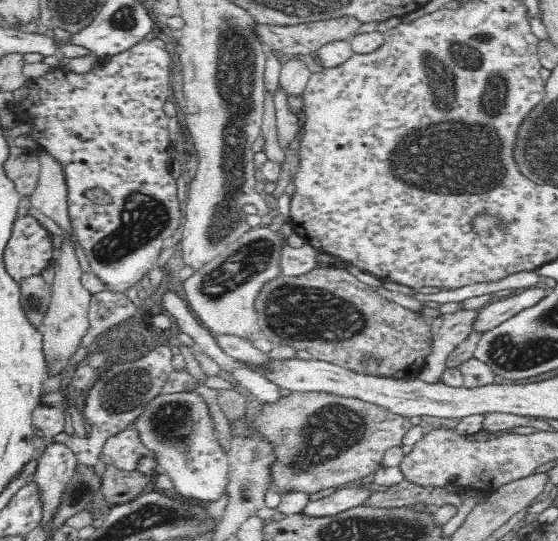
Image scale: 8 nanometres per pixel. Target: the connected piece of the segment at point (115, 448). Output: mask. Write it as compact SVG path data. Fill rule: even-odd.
M127 428L109 437L102 452L107 461L113 462L117 468L131 471L137 470L137 465L147 454L147 449L141 443L138 433L132 428Z

